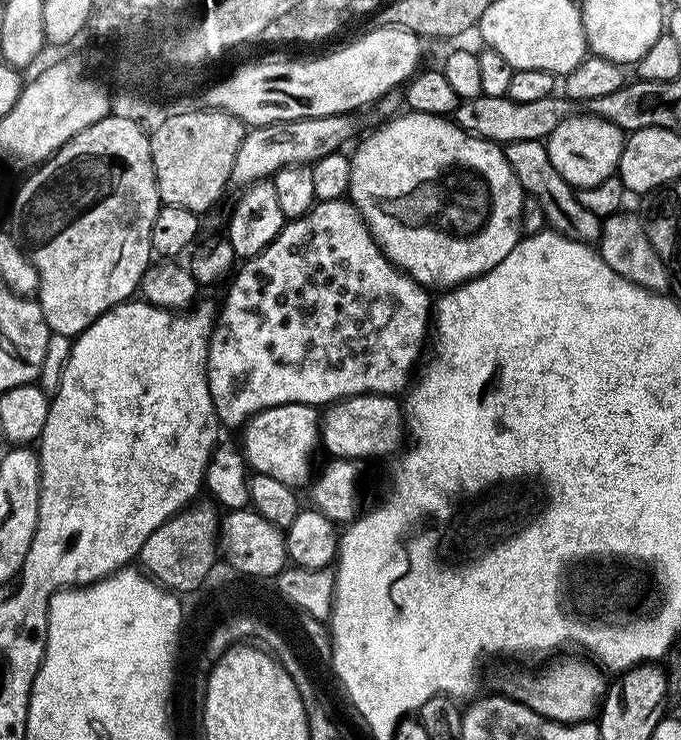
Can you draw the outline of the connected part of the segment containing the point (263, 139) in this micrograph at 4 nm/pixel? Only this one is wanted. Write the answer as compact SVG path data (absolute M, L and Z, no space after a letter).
M352 114L319 116L305 120L286 120L278 124L252 126L244 133L242 146L238 146L238 158L234 158L231 183L247 186L258 180L266 180L291 164L313 165L326 154L341 151L344 143L356 132L356 119Z

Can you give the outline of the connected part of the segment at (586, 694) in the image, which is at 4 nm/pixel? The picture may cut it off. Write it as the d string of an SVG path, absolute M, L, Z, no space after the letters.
M561 655L559 658L556 658L556 659L561 658L561 660L553 659L551 662L548 662L548 663L553 662L553 664L546 665L545 668L541 670L541 672L536 672L533 674L533 676L508 676L506 677L504 680L504 688L502 688L503 695L509 696L511 700L517 700L518 703L524 704L530 710L534 710L535 712L537 712L538 714L542 714L546 718L550 718L551 720L557 720L557 722L559 722L560 724L583 724L585 722L591 721L593 717L595 717L597 713L599 713L604 703L604 698L606 695L606 680L604 684L605 673L601 671L601 669L597 667L595 663L589 662L587 659L584 659L585 660L584 661L584 660L579 660L579 658L576 656L564 656L564 657L563 656L564 655Z

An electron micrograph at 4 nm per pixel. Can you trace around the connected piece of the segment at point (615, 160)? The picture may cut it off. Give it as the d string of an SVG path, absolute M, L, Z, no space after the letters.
M581 114L571 116L550 134L546 141L548 157L562 174L564 181L579 190L586 186L598 186L598 182L606 182L606 178L617 175L626 134L614 122L604 120L601 116Z

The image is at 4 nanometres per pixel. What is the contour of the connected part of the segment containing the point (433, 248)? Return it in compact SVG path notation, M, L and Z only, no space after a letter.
M405 111L403 114L397 114L383 121L377 128L380 129L366 137L357 146L356 153L354 151L351 153L352 170L348 196L362 214L364 221L368 224L368 229L372 232L372 237L379 242L389 260L429 290L435 290L435 288L451 290L457 284L467 284L474 277L486 274L494 266L498 266L498 262L502 262L506 254L510 254L510 250L514 250L514 246L522 239L521 220L526 195L524 187L518 182L512 164L504 156L504 148L492 140L472 136L466 130L459 128L451 119L434 114Z

